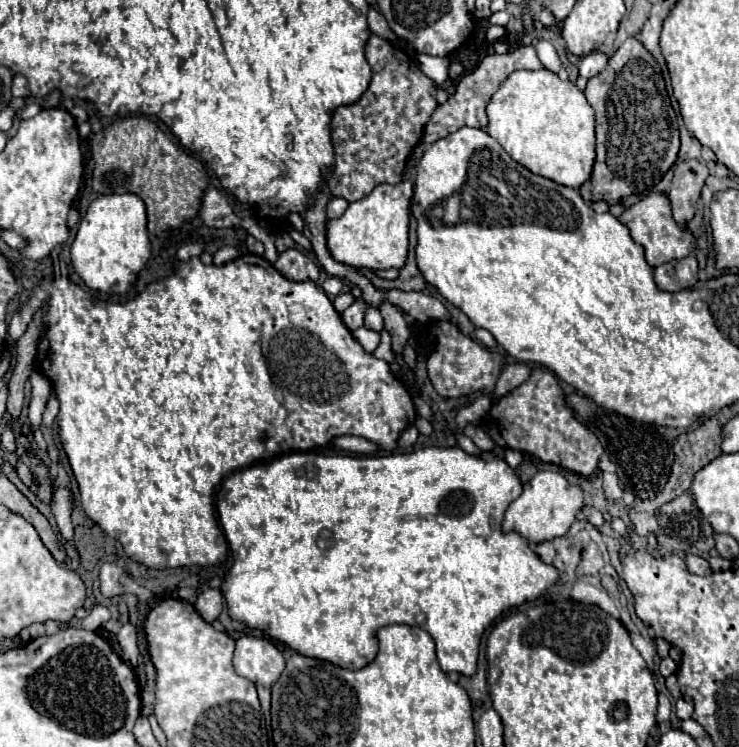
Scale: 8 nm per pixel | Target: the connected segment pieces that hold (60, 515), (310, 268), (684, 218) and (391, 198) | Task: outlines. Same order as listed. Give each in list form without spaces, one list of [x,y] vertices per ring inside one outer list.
[[[55,490],[53,500],[51,500],[51,508],[57,520],[57,526],[61,530],[61,536],[75,546],[73,542],[73,524],[71,524],[71,494],[67,490]]]
[[[287,248],[279,254],[274,267],[289,280],[301,282],[301,280],[317,280],[319,278],[319,266],[301,250]]]
[[[687,160],[675,166],[669,200],[671,200],[673,218],[677,224],[685,226],[693,220],[693,214],[699,202],[699,192],[707,176],[709,176],[707,166],[701,164],[699,160]]]
[[[403,180],[399,184],[379,184],[369,196],[351,202],[341,218],[327,220],[327,248],[331,256],[353,268],[369,268],[369,270],[389,270],[403,268],[409,250],[409,202],[413,196],[413,184]]]

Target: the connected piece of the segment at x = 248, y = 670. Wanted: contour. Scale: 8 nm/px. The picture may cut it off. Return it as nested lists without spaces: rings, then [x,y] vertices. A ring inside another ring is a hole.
[[[243,636],[237,640],[233,664],[239,676],[263,688],[271,688],[285,670],[285,658],[277,646],[267,638],[255,636]]]

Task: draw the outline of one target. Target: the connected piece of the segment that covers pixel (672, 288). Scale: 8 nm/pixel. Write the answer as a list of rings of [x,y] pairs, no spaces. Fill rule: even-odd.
[[[687,256],[681,260],[671,260],[655,268],[657,288],[663,292],[679,292],[697,282],[697,260]]]

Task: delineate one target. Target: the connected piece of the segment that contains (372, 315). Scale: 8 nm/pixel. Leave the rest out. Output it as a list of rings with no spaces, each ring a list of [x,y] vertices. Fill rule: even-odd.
[[[369,304],[365,306],[365,328],[377,330],[377,332],[383,330],[383,318],[381,318],[379,310],[373,308],[373,306],[369,306]]]

